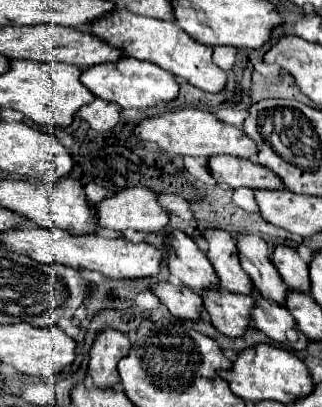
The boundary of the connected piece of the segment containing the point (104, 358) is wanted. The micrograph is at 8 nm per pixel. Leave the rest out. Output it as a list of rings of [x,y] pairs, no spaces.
[[[105,329],[91,347],[91,361],[89,361],[89,375],[93,379],[93,385],[99,389],[111,389],[121,379],[117,373],[117,363],[127,357],[131,349],[131,341],[127,335]]]

